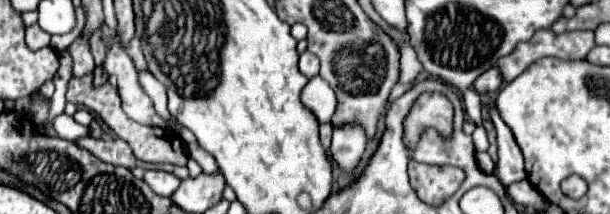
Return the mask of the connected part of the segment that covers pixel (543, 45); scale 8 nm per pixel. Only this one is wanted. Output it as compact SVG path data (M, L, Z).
M550 29L536 31L536 35L520 43L514 53L508 57L500 57L496 67L502 73L502 81L510 83L516 79L528 65L542 57L558 57L566 61L584 59L586 53L594 47L594 33L592 31L570 31L570 33L552 33Z

